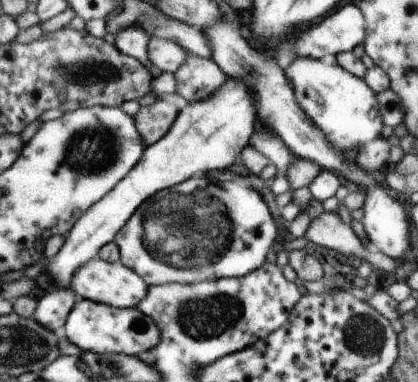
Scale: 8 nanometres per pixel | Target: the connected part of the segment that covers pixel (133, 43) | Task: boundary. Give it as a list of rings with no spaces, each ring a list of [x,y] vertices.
[[[134,23],[130,28],[122,30],[116,36],[115,44],[120,49],[120,52],[126,53],[128,56],[133,56],[136,60],[140,60],[142,64],[145,64],[146,68],[153,75],[153,78],[157,78],[164,72],[150,60],[150,40],[152,40],[152,36],[140,24]]]

